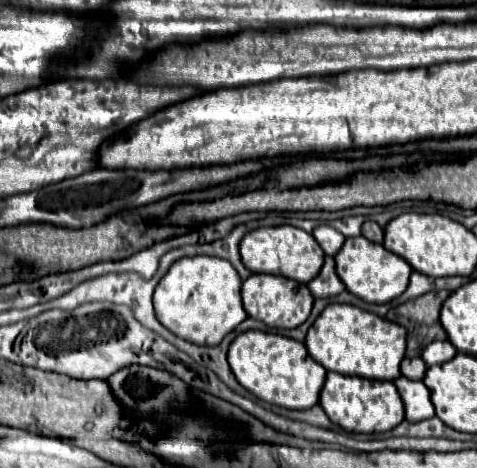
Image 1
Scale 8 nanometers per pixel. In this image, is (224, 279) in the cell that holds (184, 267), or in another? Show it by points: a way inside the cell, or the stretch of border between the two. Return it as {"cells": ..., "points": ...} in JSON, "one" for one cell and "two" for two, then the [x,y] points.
{"cells":"one","points":[[207,262],[219,272]]}

